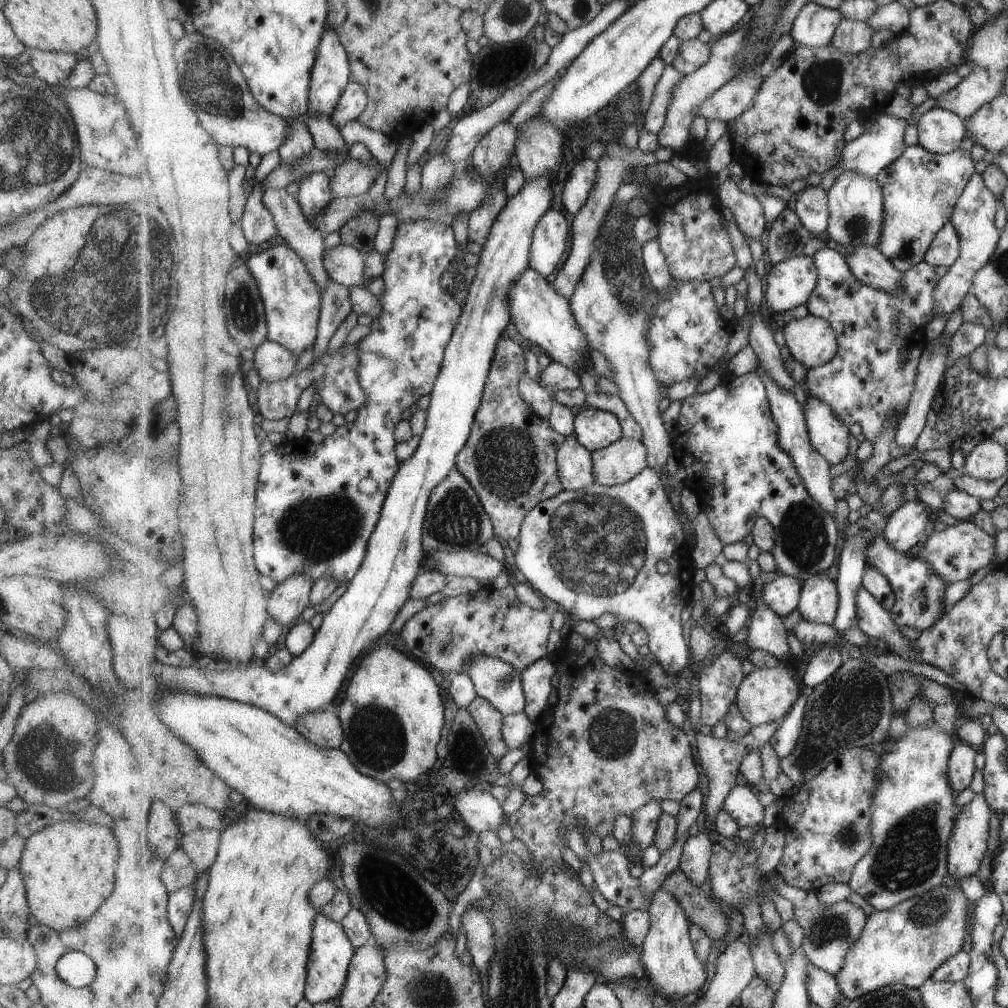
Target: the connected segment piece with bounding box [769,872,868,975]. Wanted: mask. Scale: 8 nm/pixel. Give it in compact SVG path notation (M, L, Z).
M776 872L769 880L770 884L777 886L777 894L793 904L793 918L803 925L806 932L807 937L801 946L805 949L810 962L836 975L843 968L847 953L866 929L868 916L865 910L847 901L832 905L822 903L816 893L808 894L800 888L791 887Z

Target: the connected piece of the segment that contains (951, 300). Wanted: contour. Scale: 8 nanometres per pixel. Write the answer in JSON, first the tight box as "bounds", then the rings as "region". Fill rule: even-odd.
{"bounds":[935,172,1000,315],"region":[[[974,172],[969,182],[963,187],[958,202],[954,204],[953,214],[948,220],[957,233],[959,250],[957,260],[940,278],[938,287],[935,289],[936,315],[949,314],[960,306],[976,271],[988,261],[1000,235],[1000,230],[993,225],[993,216],[998,207],[997,202],[993,193],[983,184],[982,176]]]}

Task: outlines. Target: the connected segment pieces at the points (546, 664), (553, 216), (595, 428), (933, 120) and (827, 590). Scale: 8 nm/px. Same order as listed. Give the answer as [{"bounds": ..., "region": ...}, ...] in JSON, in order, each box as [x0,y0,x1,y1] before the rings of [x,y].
[{"bounds":[522,655,558,722],"region":[[[551,655],[530,664],[522,672],[524,691],[526,694],[526,709],[524,710],[532,721],[537,722],[542,714],[552,709],[549,705],[549,696],[553,692],[551,678],[558,672]]]},{"bounds":[530,211,572,275],"region":[[[547,211],[534,230],[530,266],[542,275],[553,274],[567,248],[569,232],[572,232],[572,227],[569,228],[563,212]]]},{"bounds":[574,407,624,453],"region":[[[587,407],[575,416],[574,434],[585,448],[594,453],[621,439],[624,428],[616,414]]]},{"bounds":[917,107,966,153],"region":[[[933,107],[917,123],[919,144],[934,153],[950,153],[966,134],[965,120],[955,113]]]},{"bounds":[798,573,840,625],"region":[[[823,573],[802,583],[798,610],[803,620],[833,625],[838,615],[840,596],[838,584]]]}]

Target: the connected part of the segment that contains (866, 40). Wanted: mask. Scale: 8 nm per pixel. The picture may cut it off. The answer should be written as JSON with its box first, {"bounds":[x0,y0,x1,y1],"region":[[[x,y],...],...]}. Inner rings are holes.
{"bounds":[829,16,874,55],"region":[[[844,16],[829,46],[838,48],[847,54],[858,55],[871,47],[873,33],[874,30],[869,23],[848,19]]]}

